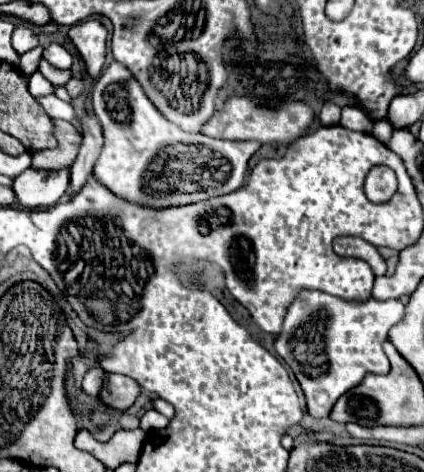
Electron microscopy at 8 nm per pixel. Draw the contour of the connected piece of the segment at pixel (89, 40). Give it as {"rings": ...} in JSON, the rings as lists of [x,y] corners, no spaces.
{"rings":[[[89,19],[89,21],[73,25],[67,35],[73,41],[73,45],[77,47],[79,55],[83,57],[83,61],[87,65],[87,73],[91,77],[97,77],[105,63],[107,29],[97,19]]]}

